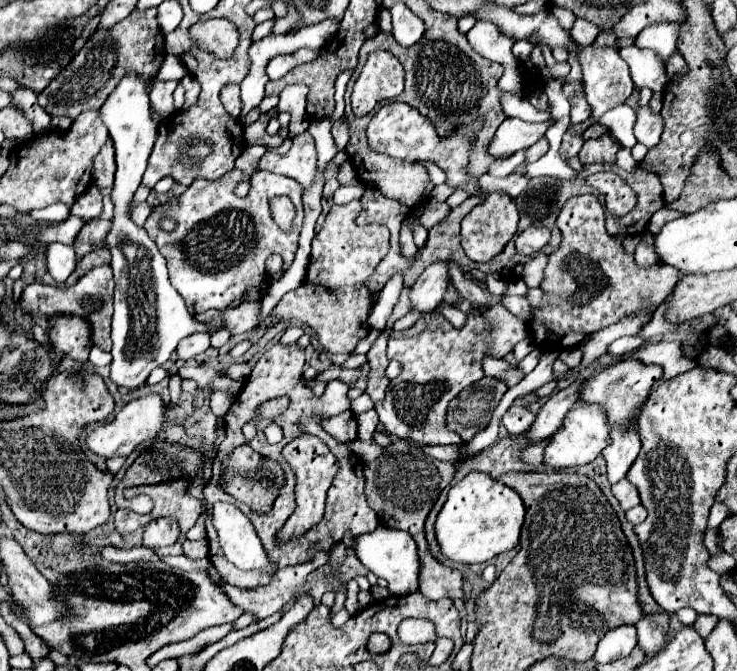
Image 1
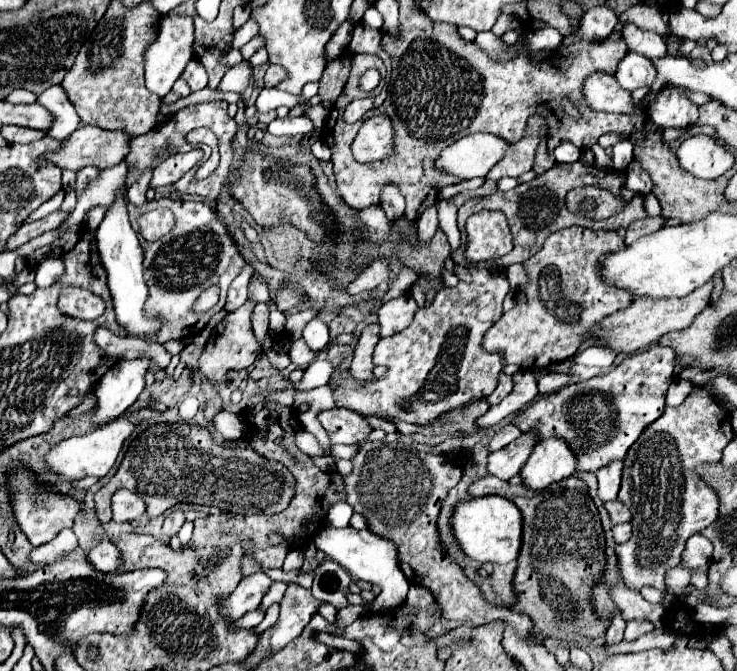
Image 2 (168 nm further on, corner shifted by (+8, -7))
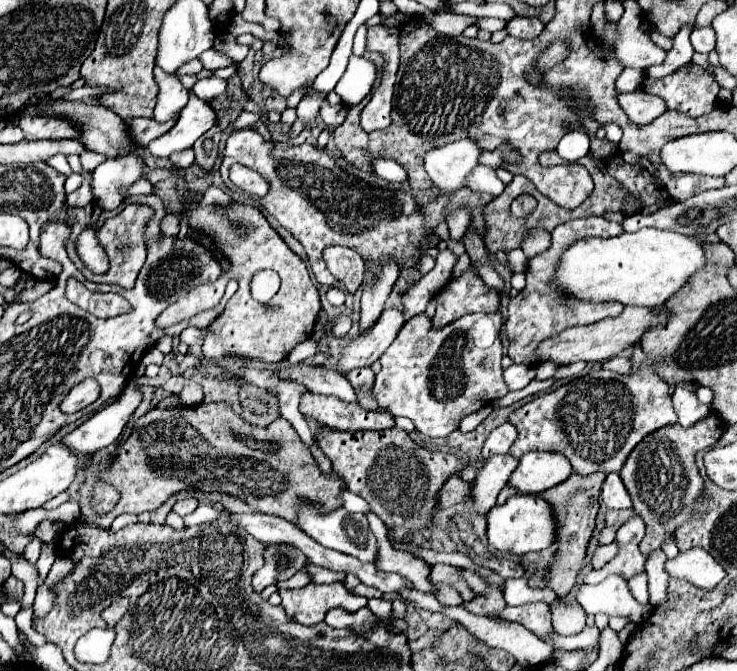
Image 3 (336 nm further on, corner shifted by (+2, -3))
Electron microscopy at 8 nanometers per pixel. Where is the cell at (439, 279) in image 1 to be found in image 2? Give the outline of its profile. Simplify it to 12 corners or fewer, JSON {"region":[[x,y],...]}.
{"region":[[411,292],[379,308],[381,336],[407,328],[417,312]]}

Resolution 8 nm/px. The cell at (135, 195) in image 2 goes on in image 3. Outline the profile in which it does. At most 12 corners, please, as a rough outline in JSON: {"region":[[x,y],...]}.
{"region":[[190,89],[177,124],[149,142],[157,158],[187,150],[211,126],[219,110]]}

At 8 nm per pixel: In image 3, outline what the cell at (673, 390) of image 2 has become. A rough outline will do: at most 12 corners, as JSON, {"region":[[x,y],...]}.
{"region":[[677,386],[673,406],[681,426],[693,426],[711,404],[701,404],[695,392]]}

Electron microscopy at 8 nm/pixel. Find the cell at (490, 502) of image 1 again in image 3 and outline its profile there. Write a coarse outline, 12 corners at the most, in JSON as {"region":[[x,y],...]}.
{"region":[[515,494],[487,514],[489,546],[541,552],[555,516],[539,496]]}

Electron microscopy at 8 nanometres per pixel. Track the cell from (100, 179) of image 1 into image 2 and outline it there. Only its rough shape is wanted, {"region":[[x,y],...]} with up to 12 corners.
{"region":[[79,124],[61,150],[45,158],[79,172],[105,170],[129,152],[123,130]]}

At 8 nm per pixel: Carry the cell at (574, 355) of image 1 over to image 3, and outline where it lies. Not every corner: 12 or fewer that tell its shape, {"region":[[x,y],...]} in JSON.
{"region":[[615,356],[613,360],[605,362],[605,368],[631,374],[629,358]]}

